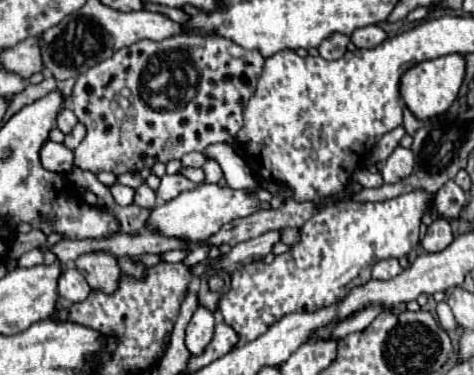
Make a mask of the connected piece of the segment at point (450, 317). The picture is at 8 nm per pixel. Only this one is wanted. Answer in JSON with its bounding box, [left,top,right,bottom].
[438,302,456,330]

